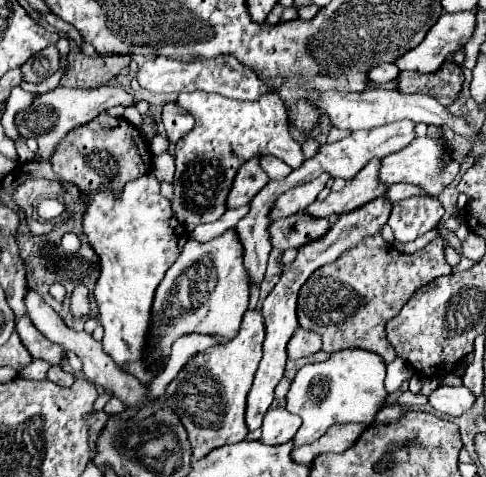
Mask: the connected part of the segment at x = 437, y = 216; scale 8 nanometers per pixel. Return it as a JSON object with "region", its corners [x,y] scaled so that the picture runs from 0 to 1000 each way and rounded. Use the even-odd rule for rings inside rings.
{"region":[[[846,413],[813,426],[796,472],[809,480],[817,505],[854,505],[879,484],[895,480],[916,442],[895,413]]]}

